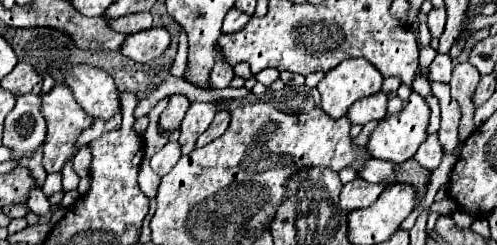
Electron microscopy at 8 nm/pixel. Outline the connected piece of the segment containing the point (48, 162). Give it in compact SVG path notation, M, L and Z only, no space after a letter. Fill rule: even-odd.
M56 84L52 92L42 94L42 116L46 118L48 124L48 136L44 144L44 170L46 172L62 172L64 164L74 156L76 152L76 140L82 134L82 130L92 126L92 116L88 116L82 106L76 102L74 94L70 88L64 84Z

